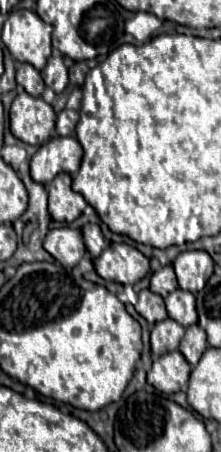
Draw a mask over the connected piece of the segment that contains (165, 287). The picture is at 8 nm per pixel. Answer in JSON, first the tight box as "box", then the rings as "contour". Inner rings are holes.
{"box":[149,266,177,296],"contour":[[[163,266],[161,270],[157,270],[153,276],[151,276],[151,286],[149,286],[155,294],[159,296],[167,296],[171,294],[173,290],[177,290],[177,278],[175,278],[175,272],[173,272],[173,266]]]}

